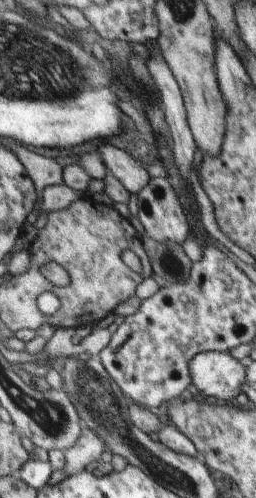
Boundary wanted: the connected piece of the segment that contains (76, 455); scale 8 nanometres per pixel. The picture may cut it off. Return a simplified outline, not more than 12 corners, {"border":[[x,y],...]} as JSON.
{"border":[[81,422],[76,445],[64,452],[65,479],[109,455],[104,441]]}

